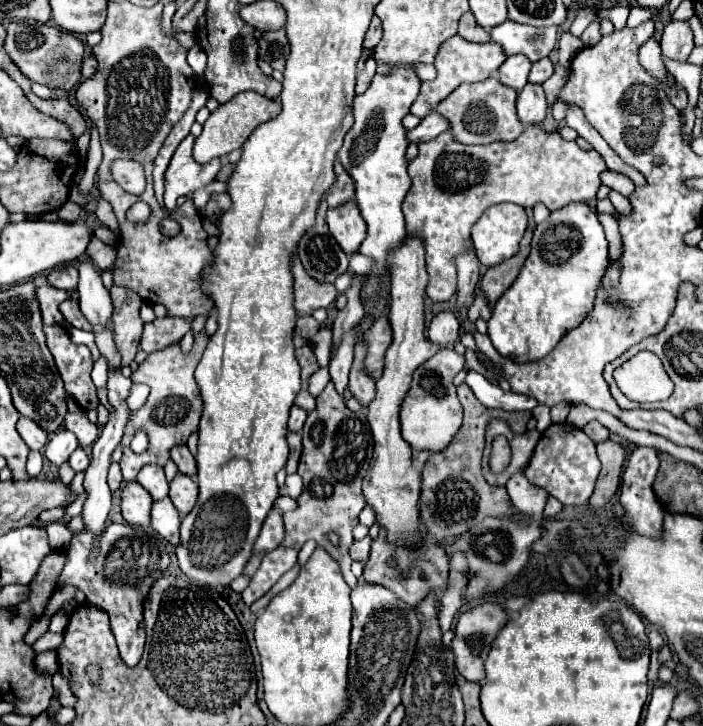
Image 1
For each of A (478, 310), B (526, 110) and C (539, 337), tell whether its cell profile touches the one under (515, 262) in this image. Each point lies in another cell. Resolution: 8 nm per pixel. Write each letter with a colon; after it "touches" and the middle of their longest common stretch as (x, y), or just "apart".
A: touches (485, 297)
B: apart
C: touches (520, 270)

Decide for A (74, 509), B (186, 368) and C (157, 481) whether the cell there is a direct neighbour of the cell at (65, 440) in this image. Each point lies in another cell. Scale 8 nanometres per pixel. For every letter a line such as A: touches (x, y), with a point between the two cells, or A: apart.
A: apart
B: apart
C: apart

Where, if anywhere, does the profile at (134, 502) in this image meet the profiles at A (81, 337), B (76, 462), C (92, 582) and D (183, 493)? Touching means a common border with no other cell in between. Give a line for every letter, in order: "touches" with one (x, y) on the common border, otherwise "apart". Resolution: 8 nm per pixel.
A: apart
B: apart
C: touches (137, 525)
D: apart

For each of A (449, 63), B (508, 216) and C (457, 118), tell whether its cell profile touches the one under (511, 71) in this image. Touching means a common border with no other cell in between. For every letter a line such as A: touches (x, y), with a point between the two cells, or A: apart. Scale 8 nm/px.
A: touches (501, 64)
B: apart
C: touches (505, 84)

